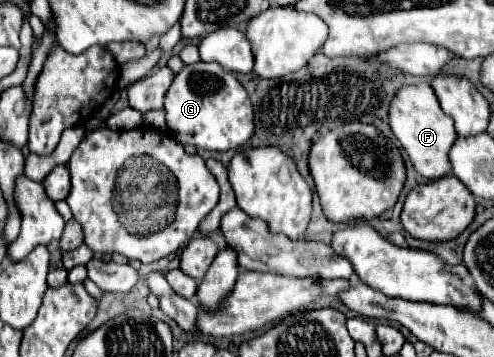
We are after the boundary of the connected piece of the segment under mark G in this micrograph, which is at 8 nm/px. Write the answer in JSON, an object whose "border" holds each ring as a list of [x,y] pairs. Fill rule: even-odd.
{"border":[[[218,63],[184,65],[164,97],[166,125],[170,135],[182,145],[194,145],[210,151],[228,151],[242,147],[254,135],[254,113],[246,89],[238,79]]]}

